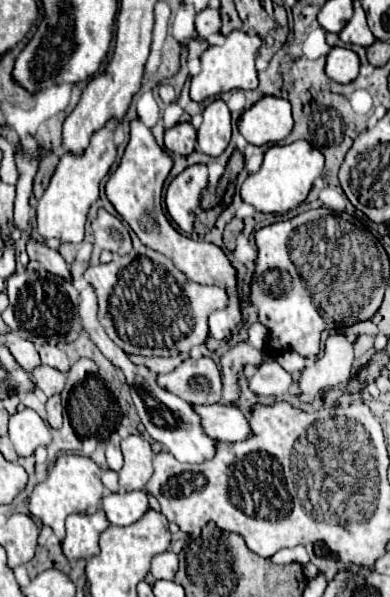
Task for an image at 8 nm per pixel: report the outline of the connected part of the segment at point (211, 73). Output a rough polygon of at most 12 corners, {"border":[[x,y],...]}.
{"border":[[231,31],[201,55],[191,99],[255,89],[257,35]]}

